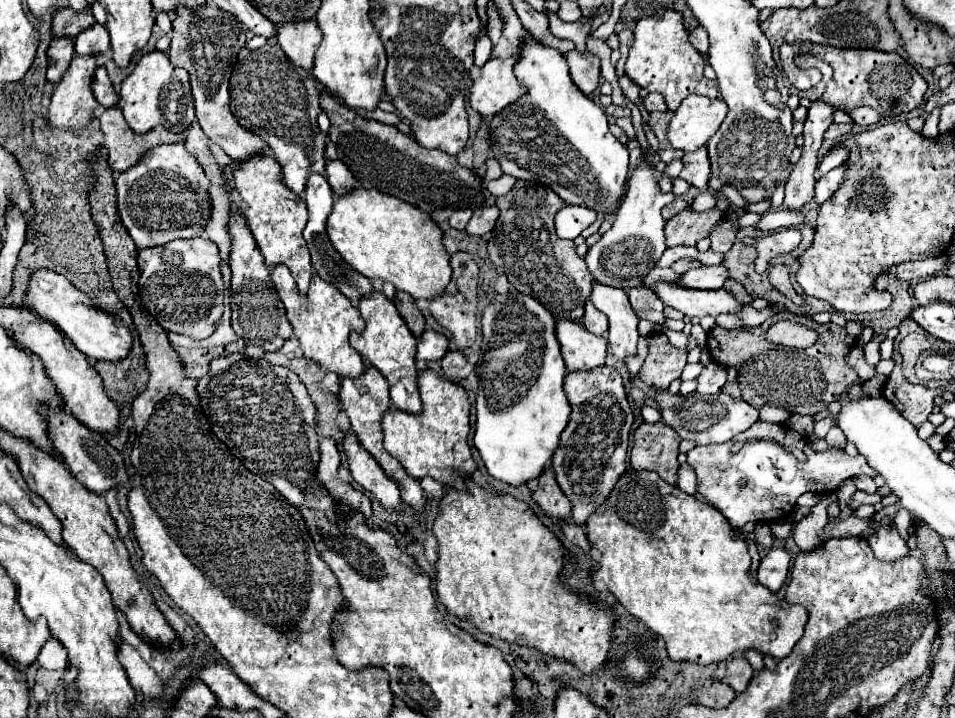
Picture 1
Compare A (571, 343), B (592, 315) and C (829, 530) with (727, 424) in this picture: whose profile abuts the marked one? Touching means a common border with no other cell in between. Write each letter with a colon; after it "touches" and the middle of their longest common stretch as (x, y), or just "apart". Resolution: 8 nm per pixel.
A: apart
B: apart
C: apart

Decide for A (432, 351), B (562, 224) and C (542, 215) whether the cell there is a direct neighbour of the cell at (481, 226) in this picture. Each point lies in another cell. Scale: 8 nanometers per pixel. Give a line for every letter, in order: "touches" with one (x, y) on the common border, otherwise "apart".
A: apart
B: apart
C: touches (496, 221)

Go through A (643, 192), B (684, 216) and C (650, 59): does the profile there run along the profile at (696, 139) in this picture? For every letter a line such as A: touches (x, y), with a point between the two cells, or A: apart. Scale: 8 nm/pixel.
A: apart
B: apart
C: touches (694, 94)

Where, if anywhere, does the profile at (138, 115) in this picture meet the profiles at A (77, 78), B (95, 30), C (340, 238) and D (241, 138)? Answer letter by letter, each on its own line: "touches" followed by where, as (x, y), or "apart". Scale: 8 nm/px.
A: apart
B: apart
C: apart
D: touches (189, 82)

